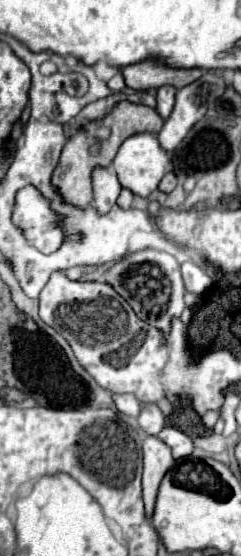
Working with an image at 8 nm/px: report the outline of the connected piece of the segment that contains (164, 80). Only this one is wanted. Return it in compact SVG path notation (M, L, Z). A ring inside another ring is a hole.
M150 58L132 66L122 68L122 74L126 78L126 86L134 88L134 90L148 90L148 88L160 88L160 86L174 86L174 88L184 88L186 84L192 84L194 80L198 80L204 70L192 68L170 68L164 66L162 62Z

